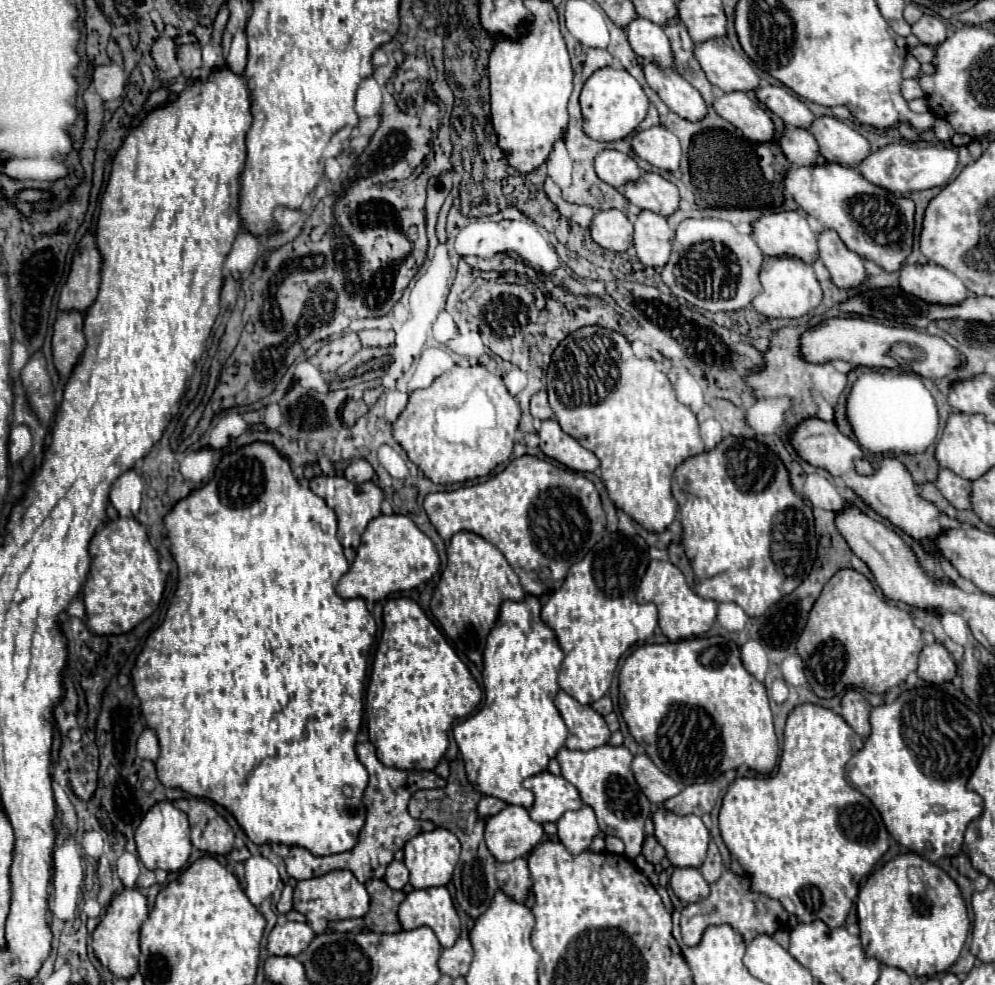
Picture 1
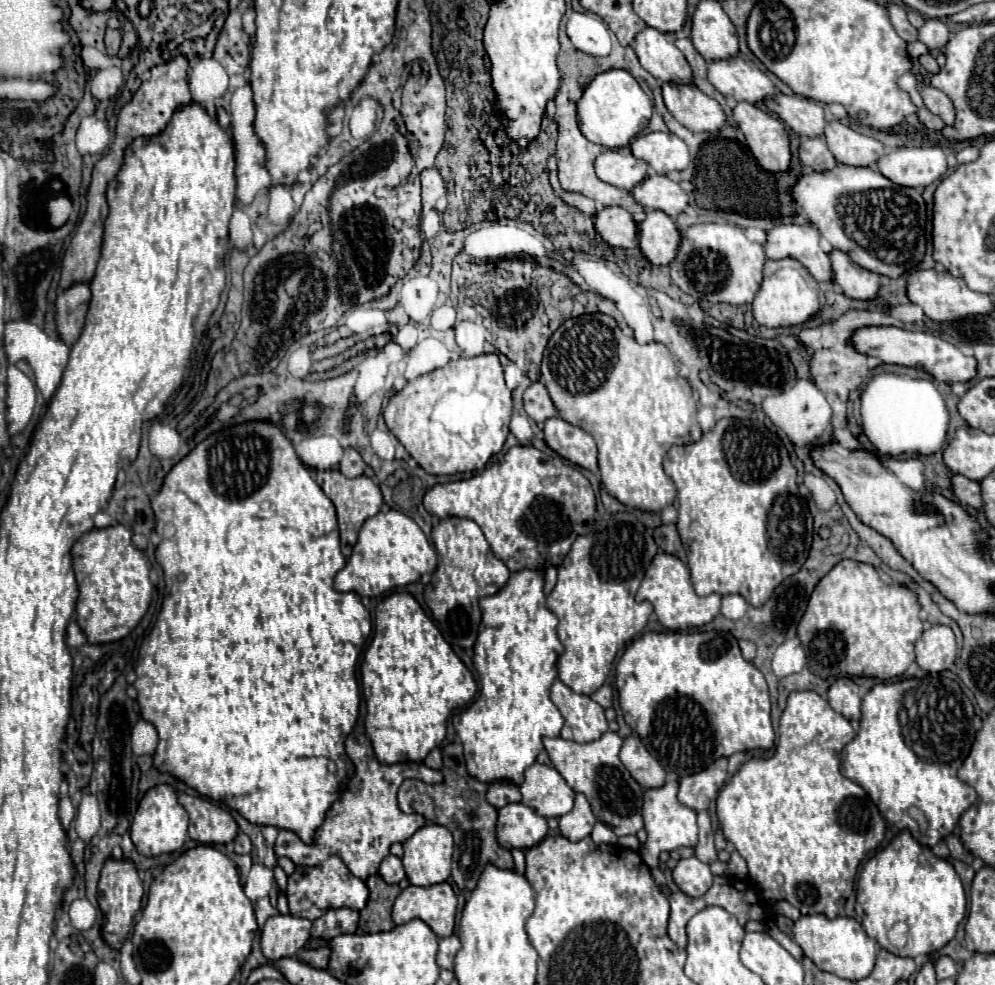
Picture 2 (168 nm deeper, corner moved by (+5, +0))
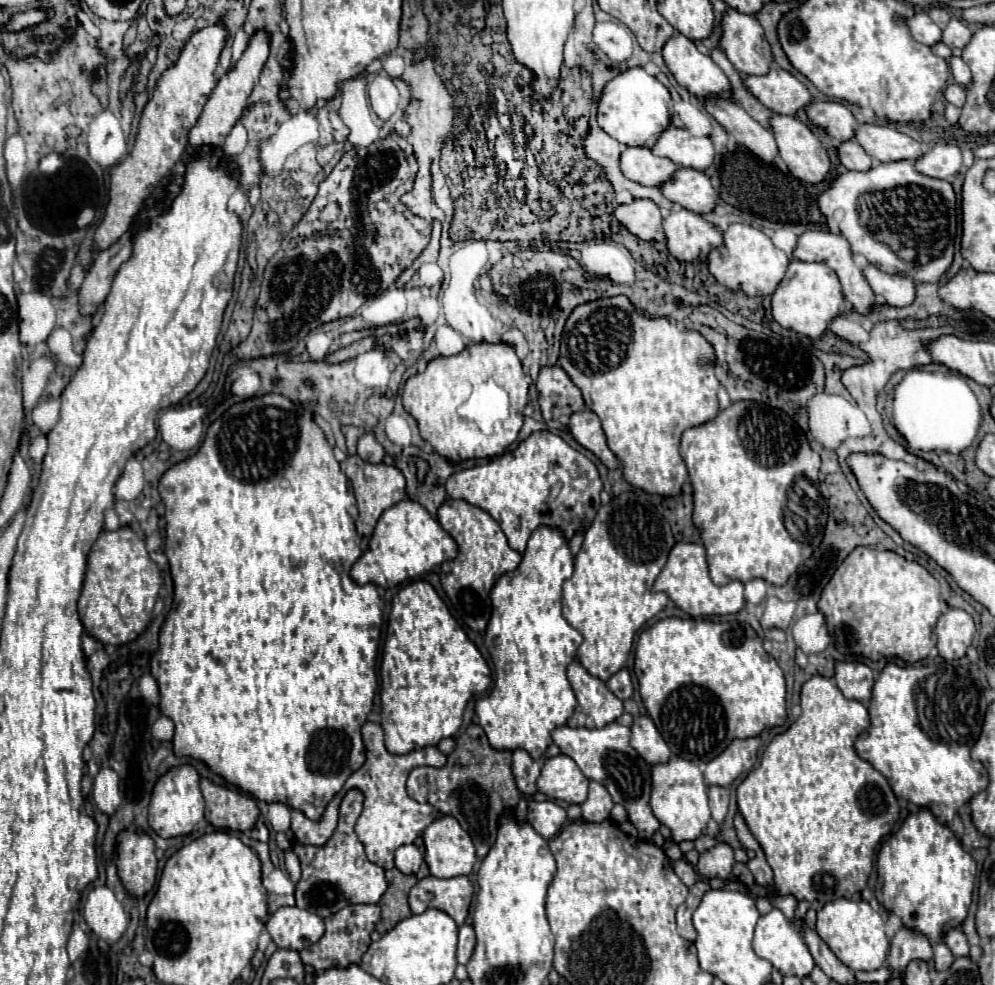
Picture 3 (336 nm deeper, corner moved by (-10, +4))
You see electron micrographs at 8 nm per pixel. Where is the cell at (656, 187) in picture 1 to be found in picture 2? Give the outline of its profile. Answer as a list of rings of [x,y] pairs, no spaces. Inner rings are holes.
[[[650,174],[648,178],[644,178],[644,182],[640,182],[640,186],[632,190],[632,196],[646,210],[662,210],[674,220],[684,212],[690,200],[678,182],[662,174]]]

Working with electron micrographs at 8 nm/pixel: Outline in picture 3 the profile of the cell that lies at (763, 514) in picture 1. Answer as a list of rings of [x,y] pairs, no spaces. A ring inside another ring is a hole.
[[[741,400],[741,402],[735,402],[731,404],[727,410],[719,412],[715,420],[707,422],[707,424],[701,424],[701,426],[695,426],[695,428],[689,428],[683,432],[683,438],[681,438],[681,456],[687,464],[687,470],[689,470],[689,480],[691,480],[691,486],[693,486],[693,498],[695,498],[695,510],[693,510],[693,524],[697,526],[699,534],[701,534],[701,542],[707,550],[707,564],[709,564],[709,574],[711,574],[711,580],[717,584],[717,586],[725,586],[727,582],[731,580],[739,580],[739,582],[749,582],[753,578],[763,578],[765,582],[773,584],[773,586],[783,586],[789,576],[805,562],[811,558],[811,554],[817,550],[817,546],[821,544],[823,540],[823,530],[825,530],[825,522],[827,522],[827,498],[819,492],[819,466],[821,466],[821,460],[819,460],[819,454],[815,454],[805,438],[805,432],[799,428],[799,424],[789,418],[785,412],[777,410],[777,408],[771,408],[767,404],[759,404],[759,402],[749,402],[749,400]],[[789,498],[801,498],[801,514],[791,514],[791,512],[797,512],[797,510],[789,510]]]

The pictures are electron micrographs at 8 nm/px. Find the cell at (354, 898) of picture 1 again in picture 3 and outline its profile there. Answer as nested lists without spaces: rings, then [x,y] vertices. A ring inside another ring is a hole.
[[[349,790],[345,794],[339,808],[339,826],[333,838],[325,846],[303,846],[297,842],[293,844],[293,852],[301,860],[301,880],[295,886],[295,898],[299,908],[309,910],[321,918],[327,918],[339,912],[343,906],[351,906],[359,902],[375,904],[387,890],[383,868],[367,860],[363,852],[363,844],[353,832],[355,820],[363,810],[363,801],[364,798],[359,790]]]

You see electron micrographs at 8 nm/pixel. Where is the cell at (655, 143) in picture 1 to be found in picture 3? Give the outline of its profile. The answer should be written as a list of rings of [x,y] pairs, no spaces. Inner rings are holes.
[[[669,126],[651,148],[655,156],[665,156],[677,166],[705,170],[713,162],[713,144],[707,136],[691,136],[685,128]]]

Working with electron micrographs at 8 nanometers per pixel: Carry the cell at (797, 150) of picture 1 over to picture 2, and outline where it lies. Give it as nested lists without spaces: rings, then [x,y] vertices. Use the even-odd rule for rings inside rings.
[[[802,138],[800,162],[816,172],[832,170],[838,164],[824,138]]]

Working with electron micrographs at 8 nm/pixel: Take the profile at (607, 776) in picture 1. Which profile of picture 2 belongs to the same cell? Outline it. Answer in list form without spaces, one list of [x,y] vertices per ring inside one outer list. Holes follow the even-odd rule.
[[[604,732],[594,742],[578,744],[564,738],[544,738],[544,748],[554,764],[554,768],[564,776],[574,792],[586,794],[592,812],[600,822],[608,824],[616,836],[636,834],[642,824],[642,786],[630,776],[624,764],[618,758],[622,746],[622,738],[616,732]]]

